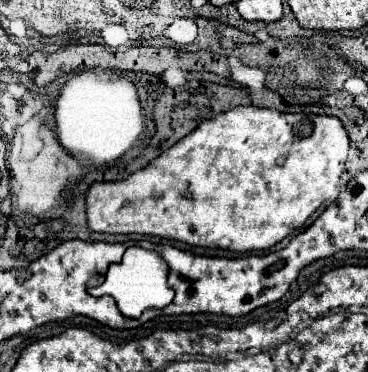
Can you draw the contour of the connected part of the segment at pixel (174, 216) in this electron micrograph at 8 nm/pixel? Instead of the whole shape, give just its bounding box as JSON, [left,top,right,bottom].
[86,106,348,252]

